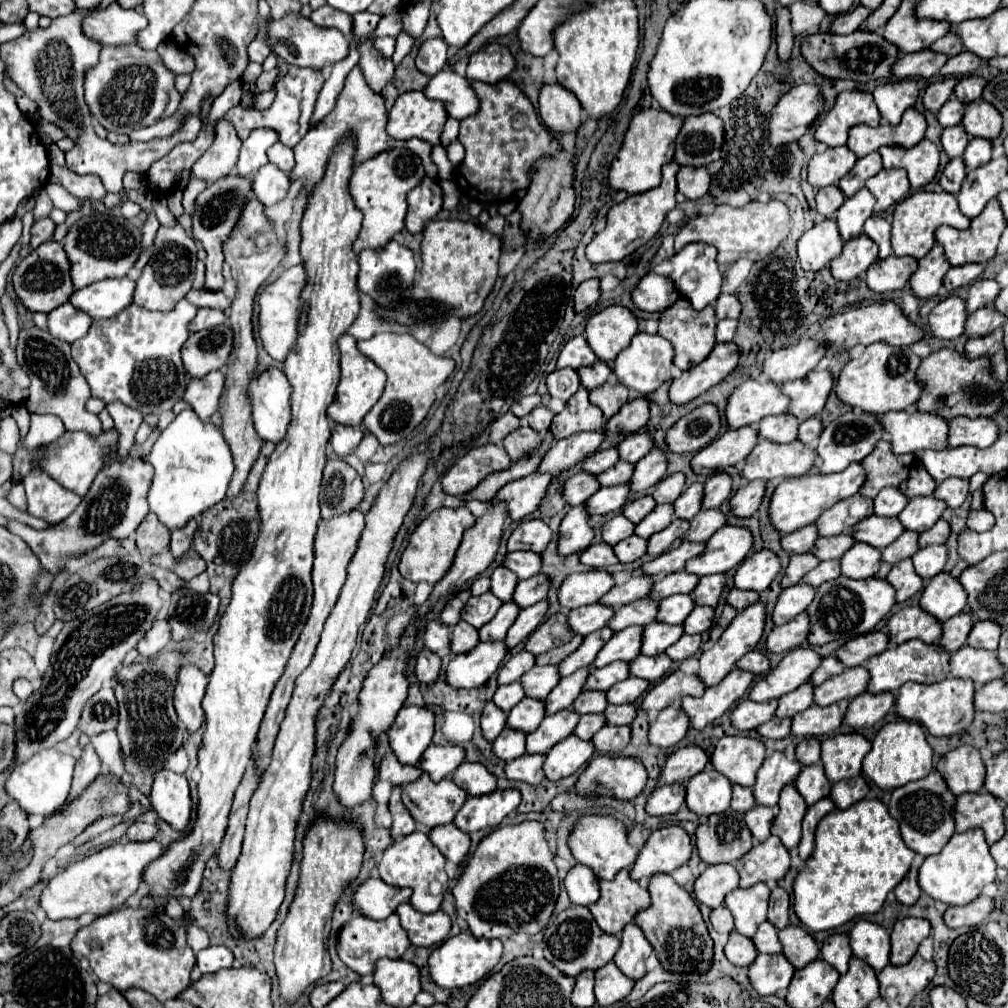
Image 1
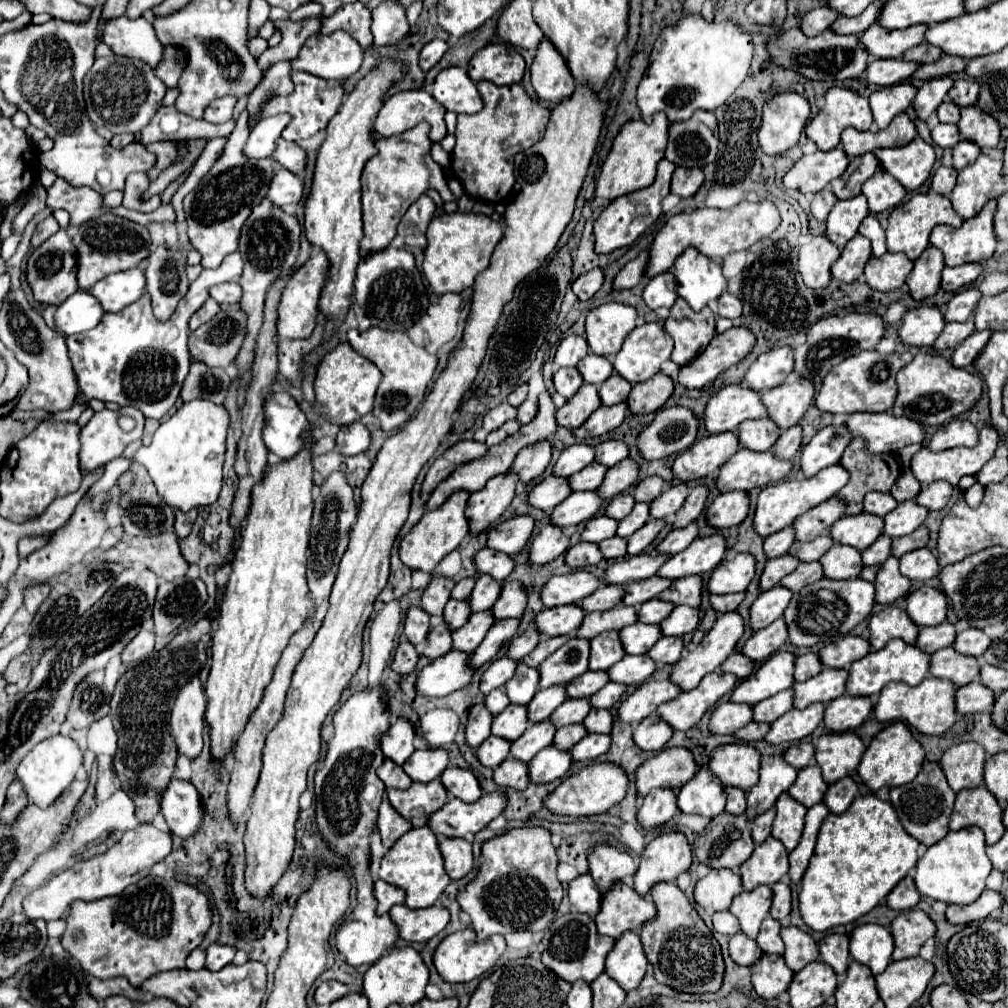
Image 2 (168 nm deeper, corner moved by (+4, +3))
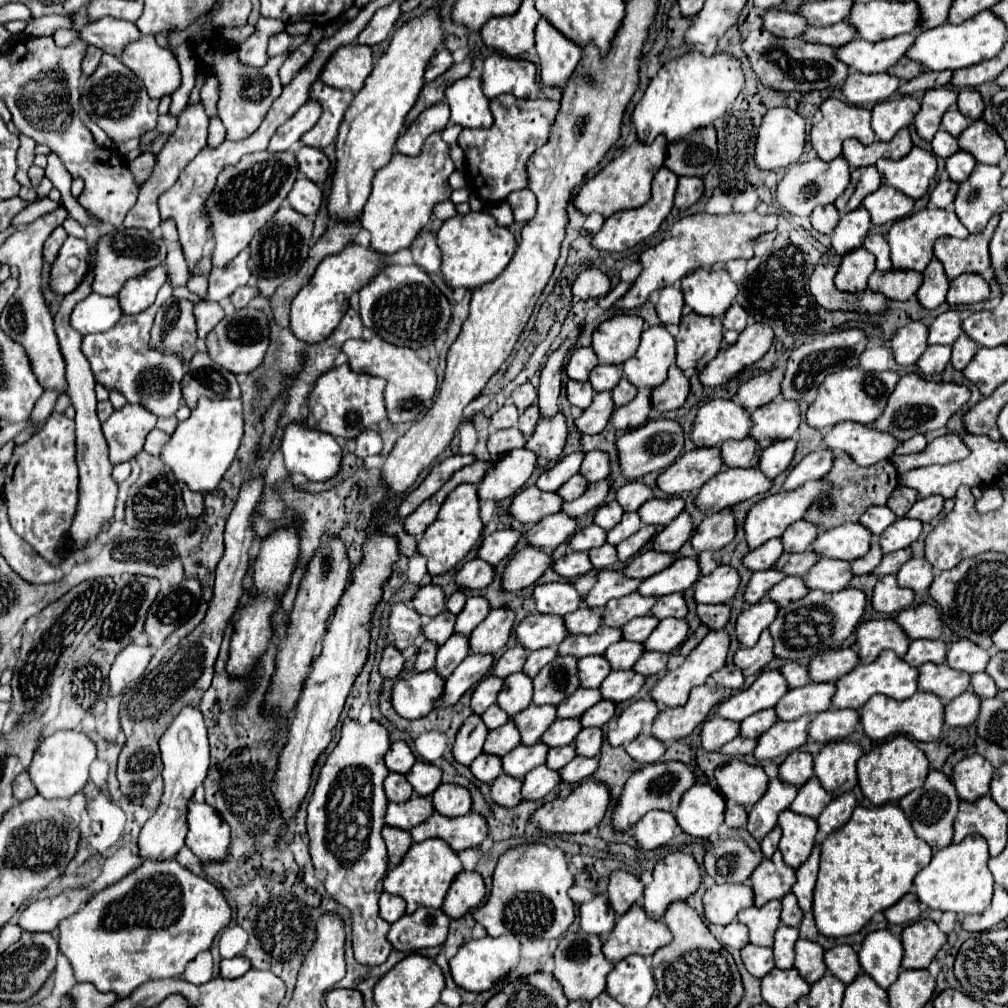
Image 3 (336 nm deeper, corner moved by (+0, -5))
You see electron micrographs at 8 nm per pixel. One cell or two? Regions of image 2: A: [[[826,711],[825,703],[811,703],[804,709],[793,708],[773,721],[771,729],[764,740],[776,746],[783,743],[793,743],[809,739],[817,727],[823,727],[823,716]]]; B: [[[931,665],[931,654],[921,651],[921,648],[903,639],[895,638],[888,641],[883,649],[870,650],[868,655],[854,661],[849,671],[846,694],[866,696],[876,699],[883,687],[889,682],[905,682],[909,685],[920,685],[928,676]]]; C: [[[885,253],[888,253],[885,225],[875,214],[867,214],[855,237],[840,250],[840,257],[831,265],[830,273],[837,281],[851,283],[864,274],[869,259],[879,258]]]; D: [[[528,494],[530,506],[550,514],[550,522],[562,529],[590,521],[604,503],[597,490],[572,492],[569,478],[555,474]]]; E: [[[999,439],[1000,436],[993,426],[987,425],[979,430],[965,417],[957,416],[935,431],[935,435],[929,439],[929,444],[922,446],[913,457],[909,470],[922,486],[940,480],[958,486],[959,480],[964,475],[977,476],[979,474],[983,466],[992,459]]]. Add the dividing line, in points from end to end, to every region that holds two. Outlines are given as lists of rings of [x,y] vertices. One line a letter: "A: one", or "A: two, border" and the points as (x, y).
A: one
B: one
C: two, border (858, 232), (870, 242), (872, 256)
D: two, border (572, 492), (561, 502), (551, 513)
E: two, border (980, 430), (978, 432), (978, 441), (973, 446), (952, 446), (938, 451), (926, 446)

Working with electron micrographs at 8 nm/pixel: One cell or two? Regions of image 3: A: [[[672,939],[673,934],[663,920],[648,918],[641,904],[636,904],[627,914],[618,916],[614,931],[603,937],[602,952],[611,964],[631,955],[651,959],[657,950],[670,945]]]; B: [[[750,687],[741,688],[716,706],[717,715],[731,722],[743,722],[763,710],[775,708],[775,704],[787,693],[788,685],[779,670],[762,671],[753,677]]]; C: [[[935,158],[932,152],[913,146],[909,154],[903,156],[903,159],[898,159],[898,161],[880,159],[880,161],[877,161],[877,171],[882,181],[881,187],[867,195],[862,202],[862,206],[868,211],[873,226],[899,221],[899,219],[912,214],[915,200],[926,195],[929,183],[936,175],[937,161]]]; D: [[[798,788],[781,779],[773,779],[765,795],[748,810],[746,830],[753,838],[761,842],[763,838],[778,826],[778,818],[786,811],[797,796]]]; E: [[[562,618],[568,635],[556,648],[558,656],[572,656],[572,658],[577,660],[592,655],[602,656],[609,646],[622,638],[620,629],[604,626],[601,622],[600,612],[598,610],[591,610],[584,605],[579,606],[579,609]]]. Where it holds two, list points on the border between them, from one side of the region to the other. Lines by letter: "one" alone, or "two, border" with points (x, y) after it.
A: one
B: one
C: two, border (882, 184), (893, 186), (914, 200)
D: one
E: two, border (601, 623), (589, 634), (568, 635)

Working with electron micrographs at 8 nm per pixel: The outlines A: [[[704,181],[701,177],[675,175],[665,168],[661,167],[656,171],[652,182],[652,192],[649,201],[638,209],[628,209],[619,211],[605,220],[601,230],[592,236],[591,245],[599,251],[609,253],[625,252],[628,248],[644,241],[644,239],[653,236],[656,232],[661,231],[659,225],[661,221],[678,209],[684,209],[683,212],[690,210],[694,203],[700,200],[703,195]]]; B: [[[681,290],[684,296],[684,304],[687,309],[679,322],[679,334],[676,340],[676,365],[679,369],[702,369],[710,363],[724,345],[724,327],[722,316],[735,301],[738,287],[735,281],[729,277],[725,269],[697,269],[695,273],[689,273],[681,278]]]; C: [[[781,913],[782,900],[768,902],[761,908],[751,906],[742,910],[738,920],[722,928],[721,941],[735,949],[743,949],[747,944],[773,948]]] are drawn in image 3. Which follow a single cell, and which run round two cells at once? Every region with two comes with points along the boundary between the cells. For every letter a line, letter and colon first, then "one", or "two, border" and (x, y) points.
A: two, border (678, 177), (673, 195), (674, 208)
B: two, border (687, 309), (692, 309), (699, 314), (719, 316), (721, 318)
C: two, border (738, 921), (741, 921), (746, 926), (750, 943)

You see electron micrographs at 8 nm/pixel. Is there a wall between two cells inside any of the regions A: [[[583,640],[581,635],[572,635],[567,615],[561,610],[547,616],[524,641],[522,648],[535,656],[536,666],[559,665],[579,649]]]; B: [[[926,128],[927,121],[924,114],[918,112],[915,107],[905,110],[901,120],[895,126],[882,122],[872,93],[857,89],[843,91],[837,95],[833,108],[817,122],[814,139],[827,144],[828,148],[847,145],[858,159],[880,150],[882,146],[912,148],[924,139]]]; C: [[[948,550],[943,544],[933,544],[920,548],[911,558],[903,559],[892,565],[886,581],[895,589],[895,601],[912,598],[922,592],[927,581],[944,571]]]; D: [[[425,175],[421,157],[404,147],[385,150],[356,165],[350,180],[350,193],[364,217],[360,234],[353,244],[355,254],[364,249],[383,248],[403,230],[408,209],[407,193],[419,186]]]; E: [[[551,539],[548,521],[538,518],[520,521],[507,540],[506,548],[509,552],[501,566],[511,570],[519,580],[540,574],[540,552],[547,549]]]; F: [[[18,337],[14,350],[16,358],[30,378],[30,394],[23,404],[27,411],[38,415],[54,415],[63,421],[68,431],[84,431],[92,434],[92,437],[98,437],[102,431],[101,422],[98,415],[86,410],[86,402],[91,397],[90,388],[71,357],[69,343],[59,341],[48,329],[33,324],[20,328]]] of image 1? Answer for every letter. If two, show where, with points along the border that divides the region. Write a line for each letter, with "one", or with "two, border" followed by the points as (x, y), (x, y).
A: two, border (573, 637), (554, 647), (535, 656)
B: two, border (881, 121), (876, 126), (862, 123), (854, 125), (847, 132), (846, 144)
C: two, border (911, 558), (914, 571), (926, 582)
D: one
E: two, border (509, 552), (514, 550), (530, 550), (539, 553)
F: one

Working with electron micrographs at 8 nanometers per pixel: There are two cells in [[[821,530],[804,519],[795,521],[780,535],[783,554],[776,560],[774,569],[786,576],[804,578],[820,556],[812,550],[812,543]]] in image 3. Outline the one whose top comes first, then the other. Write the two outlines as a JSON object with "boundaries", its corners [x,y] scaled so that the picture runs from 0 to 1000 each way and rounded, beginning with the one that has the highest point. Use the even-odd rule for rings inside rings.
{"boundaries":[[[[798,515],[789,517],[781,523],[777,531],[774,531],[778,549],[795,549],[806,544],[806,539],[812,533],[814,526],[811,522],[806,522]]],[[[806,544],[795,549],[778,549],[770,556],[768,564],[777,567],[780,571],[793,571],[798,573],[805,563],[811,559],[813,552],[808,549]]]]}

